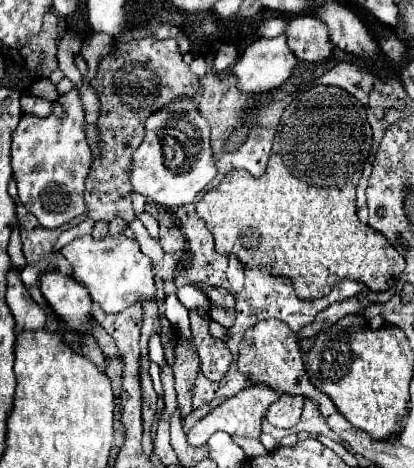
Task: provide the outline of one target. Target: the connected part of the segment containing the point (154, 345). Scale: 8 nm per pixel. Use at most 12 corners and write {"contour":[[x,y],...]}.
{"contour":[[154,335],[148,343],[150,359],[158,365],[166,365],[160,337]]}

